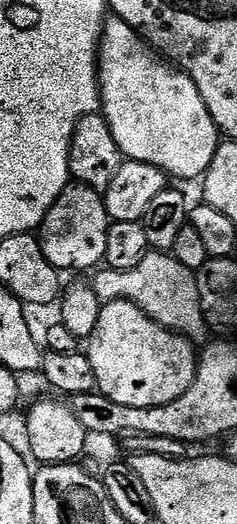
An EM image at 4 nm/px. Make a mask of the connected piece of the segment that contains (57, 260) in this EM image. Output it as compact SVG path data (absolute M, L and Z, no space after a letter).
M77 183L67 185L54 206L46 212L46 218L40 226L42 250L48 263L52 263L60 271L97 270L106 259L111 224L103 194L99 190Z

